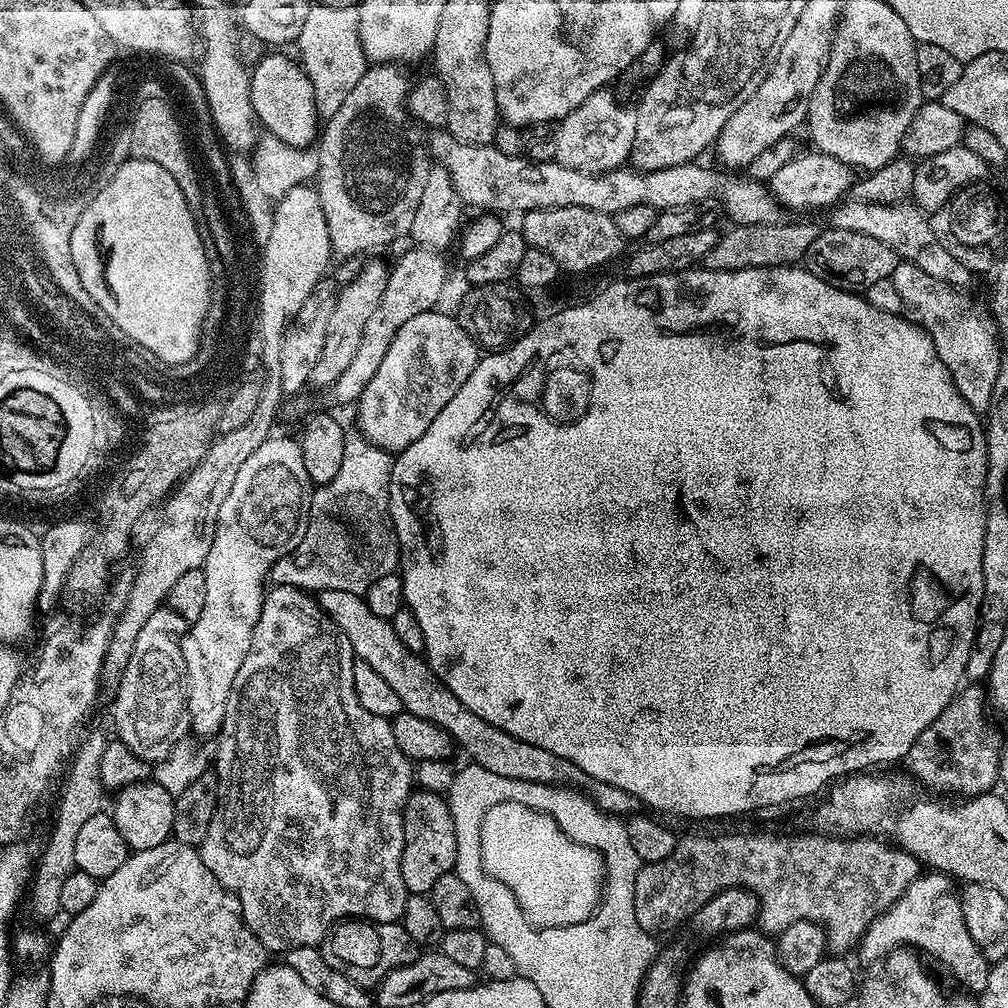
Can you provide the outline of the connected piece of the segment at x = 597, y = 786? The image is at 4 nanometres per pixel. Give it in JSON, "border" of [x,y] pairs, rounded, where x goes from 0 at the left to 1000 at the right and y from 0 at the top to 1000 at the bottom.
{"border":[[[319,585],[315,588],[315,598],[321,609],[329,614],[329,620],[347,637],[352,654],[363,657],[392,687],[399,692],[402,706],[415,708],[415,712],[423,712],[438,720],[448,729],[453,739],[460,741],[460,746],[467,757],[486,764],[486,768],[494,768],[498,772],[510,772],[518,776],[546,778],[549,780],[570,780],[581,783],[583,793],[592,798],[598,806],[607,810],[622,812],[636,805],[635,793],[629,788],[621,788],[614,780],[605,780],[601,776],[584,773],[582,767],[562,752],[554,752],[554,748],[546,748],[546,744],[538,744],[538,740],[526,740],[526,736],[518,736],[518,732],[510,732],[510,728],[502,728],[494,720],[474,712],[448,686],[429,668],[429,663],[420,650],[403,645],[391,629],[388,615],[375,613],[371,605],[361,596],[357,587],[343,585]]]}

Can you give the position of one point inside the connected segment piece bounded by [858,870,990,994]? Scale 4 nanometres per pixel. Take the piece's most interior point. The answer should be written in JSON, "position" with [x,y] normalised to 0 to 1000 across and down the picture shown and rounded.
{"position":[921,911]}

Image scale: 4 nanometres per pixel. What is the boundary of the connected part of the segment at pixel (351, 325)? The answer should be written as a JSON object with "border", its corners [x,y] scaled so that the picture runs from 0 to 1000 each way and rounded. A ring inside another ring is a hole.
{"border":[[[365,262],[361,267],[354,269],[352,274],[340,283],[341,287],[333,294],[333,299],[328,299],[327,309],[321,321],[321,338],[319,339],[319,351],[312,362],[306,381],[309,384],[328,386],[335,375],[339,375],[343,363],[351,359],[355,351],[355,339],[359,339],[359,331],[363,331],[363,319],[375,308],[375,300],[379,300],[379,292],[383,288],[383,280],[387,266],[381,262]]]}

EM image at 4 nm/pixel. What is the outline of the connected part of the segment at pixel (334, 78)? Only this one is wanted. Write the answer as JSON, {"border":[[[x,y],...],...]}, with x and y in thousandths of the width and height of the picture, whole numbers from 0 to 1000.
{"border":[[[311,3],[308,14],[304,14],[304,23],[300,26],[297,48],[297,63],[312,85],[314,116],[324,121],[328,115],[335,113],[335,105],[343,101],[343,93],[347,93],[347,89],[355,85],[355,77],[359,77],[359,73],[367,65],[357,37],[356,7]]]}

